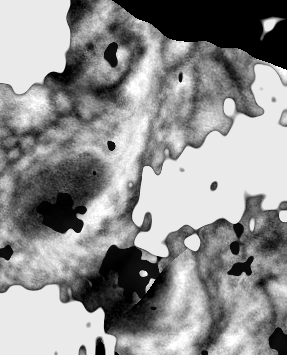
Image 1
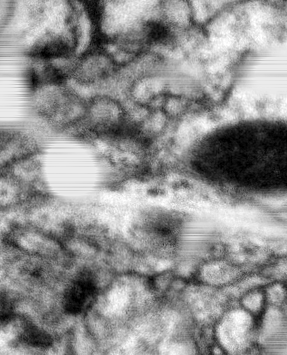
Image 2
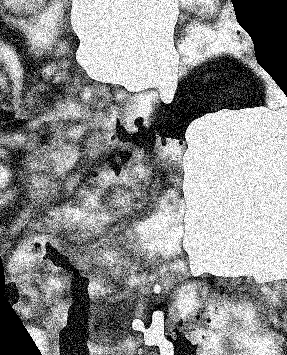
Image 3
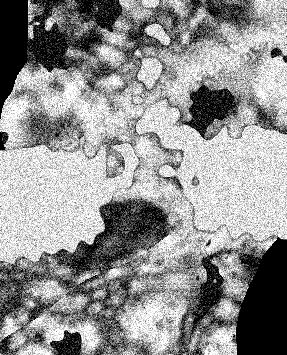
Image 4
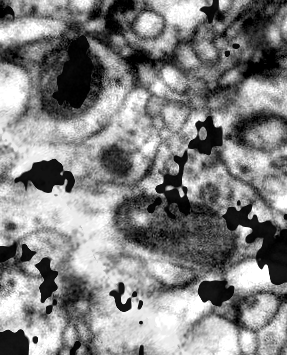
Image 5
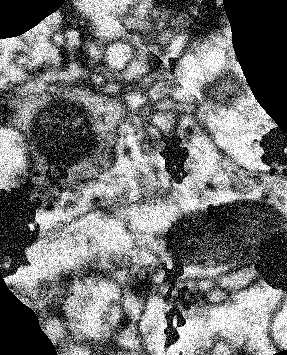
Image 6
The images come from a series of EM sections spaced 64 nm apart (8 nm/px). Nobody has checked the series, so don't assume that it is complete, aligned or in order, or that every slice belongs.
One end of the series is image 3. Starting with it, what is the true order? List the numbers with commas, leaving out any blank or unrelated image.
3, 2, 1, 4, 6, 5

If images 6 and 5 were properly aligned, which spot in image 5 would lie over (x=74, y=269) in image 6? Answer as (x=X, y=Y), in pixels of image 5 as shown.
(x=32, y=225)

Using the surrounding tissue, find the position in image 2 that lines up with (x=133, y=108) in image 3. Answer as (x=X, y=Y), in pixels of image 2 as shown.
(x=176, y=126)

